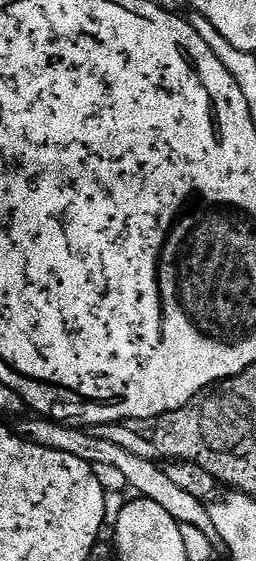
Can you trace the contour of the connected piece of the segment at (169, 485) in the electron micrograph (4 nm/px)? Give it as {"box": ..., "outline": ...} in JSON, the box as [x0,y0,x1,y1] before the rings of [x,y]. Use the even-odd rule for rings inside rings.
{"box":[24,415,217,537],"outline":[[[33,415],[30,418],[30,421],[25,425],[26,431],[24,430],[24,432],[27,434],[27,440],[31,443],[35,443],[39,447],[63,451],[67,455],[75,455],[79,459],[88,461],[92,466],[99,463],[108,463],[111,467],[119,467],[119,471],[123,471],[123,475],[127,475],[129,489],[134,494],[159,503],[159,507],[163,507],[163,511],[167,511],[167,515],[174,517],[178,525],[194,525],[199,527],[208,537],[217,537],[215,523],[211,523],[209,505],[206,502],[195,499],[195,495],[190,495],[188,491],[182,491],[169,478],[164,468],[156,460],[139,458],[137,455],[129,454],[123,447],[116,446],[115,443],[109,443],[104,439],[92,438],[84,428],[46,419],[40,415]]]}

